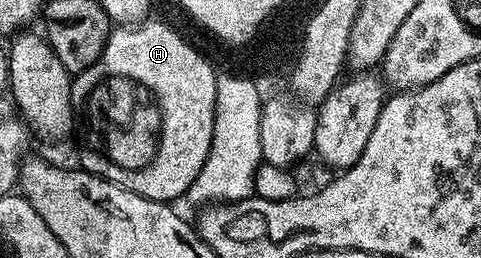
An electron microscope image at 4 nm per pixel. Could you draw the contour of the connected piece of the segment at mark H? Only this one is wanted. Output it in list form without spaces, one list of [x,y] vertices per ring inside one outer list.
[[[145,20],[139,24],[120,24],[113,29],[106,40],[106,48],[102,48],[102,56],[98,56],[98,60],[90,68],[86,68],[81,74],[75,75],[72,83],[72,100],[80,100],[102,76],[106,74],[130,74],[136,76],[140,80],[144,80],[146,84],[150,84],[162,100],[162,104],[168,108],[174,108],[174,120],[180,120],[180,136],[176,130],[174,136],[174,162],[160,162],[154,164],[150,168],[154,170],[144,170],[144,174],[128,174],[122,180],[122,188],[126,188],[130,192],[134,192],[134,188],[146,188],[140,190],[138,196],[146,196],[155,202],[171,203],[172,198],[184,198],[194,180],[202,171],[202,166],[207,160],[207,154],[211,150],[212,133],[215,126],[215,108],[216,108],[216,77],[217,71],[212,71],[212,66],[175,30],[175,25],[167,26],[164,22],[152,22],[153,20]]]

